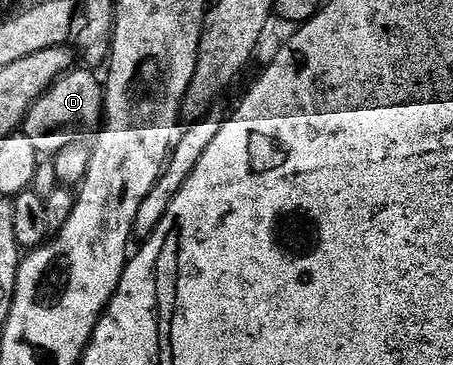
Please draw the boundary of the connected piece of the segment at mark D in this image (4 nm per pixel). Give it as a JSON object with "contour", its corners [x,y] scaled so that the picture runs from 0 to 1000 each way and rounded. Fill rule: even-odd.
{"contour":[[[157,186],[128,205],[73,279],[66,282],[64,296],[57,299],[57,318],[44,337],[46,364],[62,373],[62,384],[71,384],[71,405],[84,414],[93,427],[117,427],[132,408],[135,400],[150,395],[168,378],[174,364],[170,356],[190,356],[214,348],[225,318],[225,238],[227,227],[221,222],[205,189]]]}

